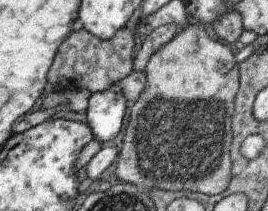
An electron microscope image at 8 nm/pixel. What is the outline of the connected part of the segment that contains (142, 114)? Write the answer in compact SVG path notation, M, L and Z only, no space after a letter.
M192 19L173 39L153 52L143 70L145 87L131 108L123 146L117 157L116 174L121 181L135 184L147 193L153 188L209 195L225 191L232 178L232 117L234 99L240 86L240 64L235 56L236 51L231 46L209 37L203 24Z

